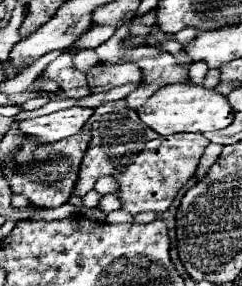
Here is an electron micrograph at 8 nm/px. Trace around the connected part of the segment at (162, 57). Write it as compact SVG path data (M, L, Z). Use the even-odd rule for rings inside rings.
M143 45L143 49L133 49L133 53L125 53L125 61L133 61L143 71L143 79L137 89L125 99L127 107L139 109L149 95L161 89L167 83L187 83L189 71L183 69L175 57L161 47Z

